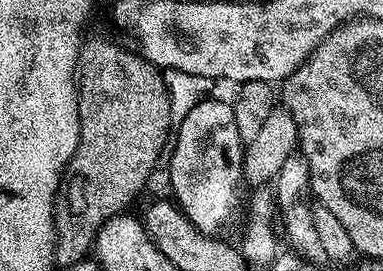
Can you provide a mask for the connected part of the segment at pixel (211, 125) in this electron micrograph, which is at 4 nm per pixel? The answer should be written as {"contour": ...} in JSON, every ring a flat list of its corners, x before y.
{"contour":[[207,97,202,99,197,105,196,109,192,109,188,113,188,117,184,117,177,124,176,134,172,139,172,146,168,151,168,159,170,155,170,187,174,190,172,194,173,202,177,203,178,208,182,210,182,214,185,215,186,220,197,230,202,232,203,235,209,235,211,237,217,236,218,231,222,231,234,218,238,215,238,186,243,186,244,176,242,173,242,157,244,154,244,144,237,132,235,118,233,117,233,106,229,102,225,103,222,99,214,99,215,97]]}

